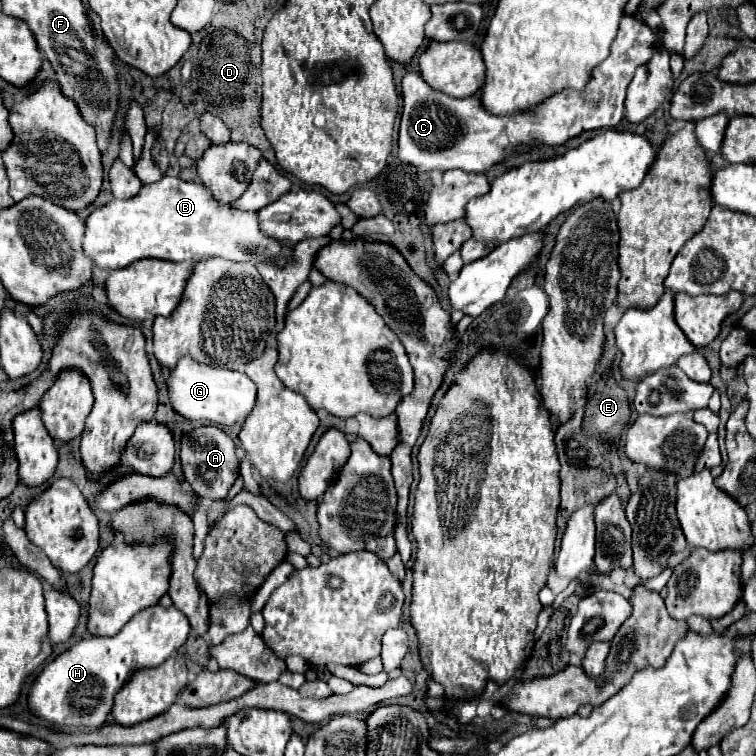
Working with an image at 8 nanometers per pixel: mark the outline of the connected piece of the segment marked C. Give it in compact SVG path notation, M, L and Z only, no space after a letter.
M624 14L608 58L592 70L592 76L582 92L556 92L530 112L516 114L492 114L484 108L478 94L472 98L452 98L430 88L420 74L408 72L402 80L404 112L400 122L398 158L422 172L448 172L460 168L464 172L484 174L492 166L506 162L518 146L562 146L582 132L614 128L624 116L626 88L634 70L640 64L646 64L658 46L658 36L644 20Z

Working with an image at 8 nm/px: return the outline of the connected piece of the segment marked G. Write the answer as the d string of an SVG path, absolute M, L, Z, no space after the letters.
M180 358L166 376L172 408L190 422L208 422L216 426L242 424L256 404L256 384L242 372L228 368L212 368L192 358Z

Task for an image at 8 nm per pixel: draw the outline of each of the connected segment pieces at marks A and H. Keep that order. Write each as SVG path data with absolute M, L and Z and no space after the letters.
M202 426L194 430L194 440L188 440L188 436L184 436L180 458L184 478L200 498L224 498L240 472L240 460L236 456L234 440L216 426Z
M156 604L144 608L116 636L80 640L68 652L46 664L30 690L28 704L32 712L56 726L96 730L106 722L114 696L128 682L128 676L140 668L154 668L174 656L188 634L190 624L174 606L162 608Z

